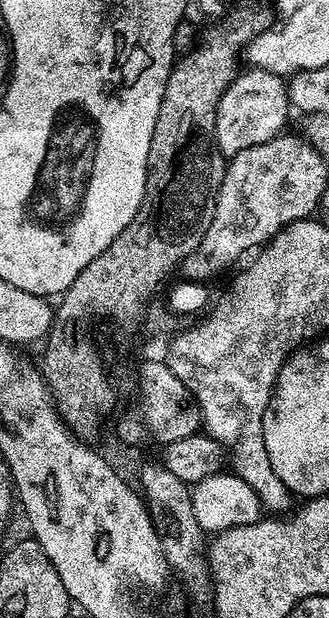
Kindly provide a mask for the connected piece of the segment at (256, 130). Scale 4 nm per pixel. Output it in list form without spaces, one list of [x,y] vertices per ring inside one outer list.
[[[257,69],[237,74],[216,106],[214,134],[218,149],[225,157],[231,157],[242,153],[242,149],[250,149],[250,145],[262,145],[277,138],[285,130],[288,111],[290,104],[285,76]]]

